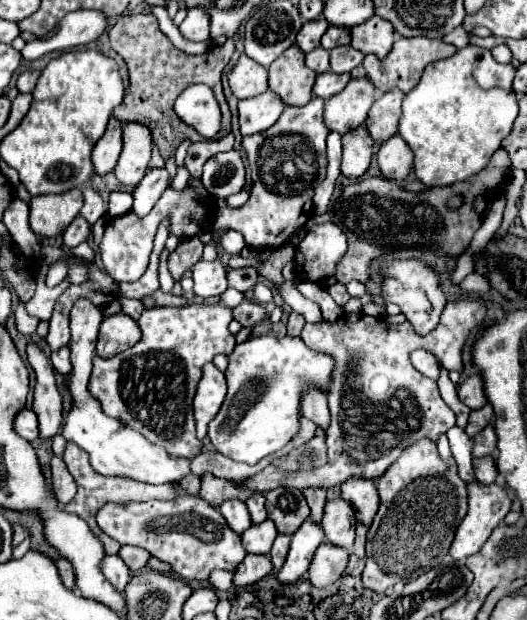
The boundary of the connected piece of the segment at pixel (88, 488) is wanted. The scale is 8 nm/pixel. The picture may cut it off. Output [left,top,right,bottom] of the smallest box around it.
[63,441,177,555]

